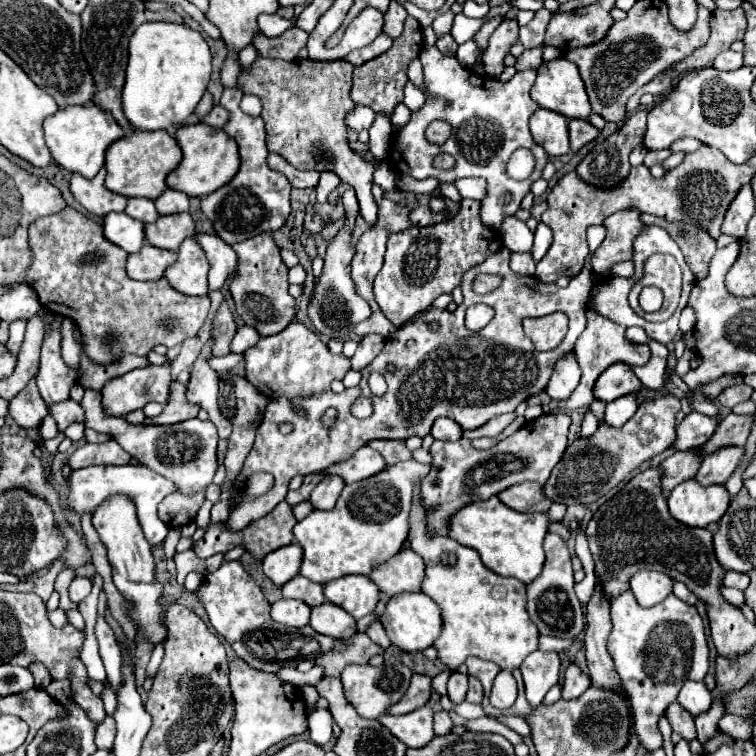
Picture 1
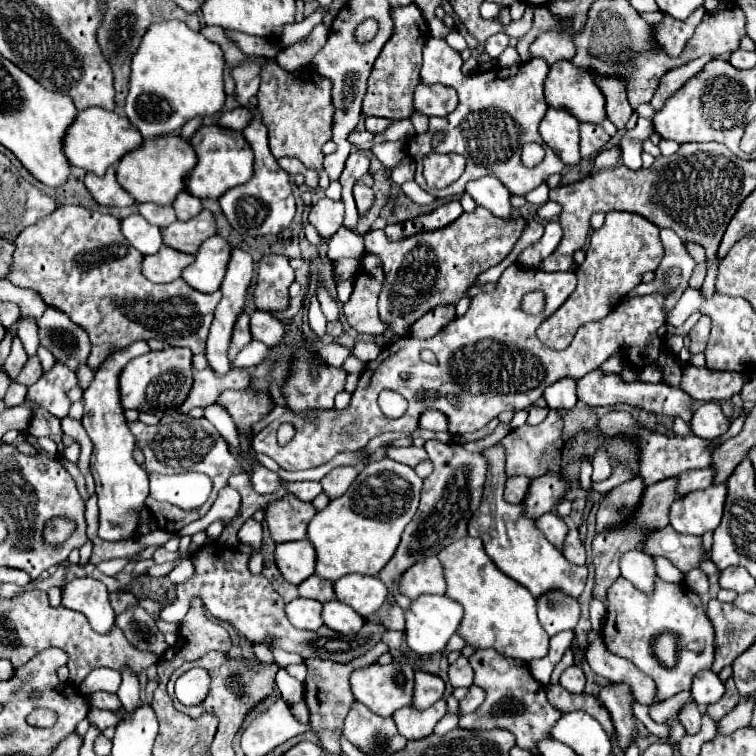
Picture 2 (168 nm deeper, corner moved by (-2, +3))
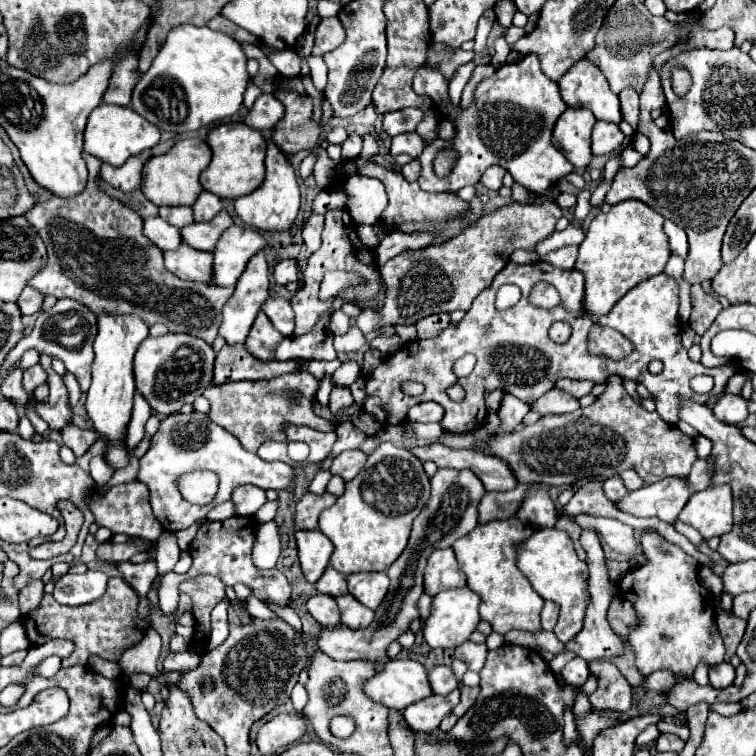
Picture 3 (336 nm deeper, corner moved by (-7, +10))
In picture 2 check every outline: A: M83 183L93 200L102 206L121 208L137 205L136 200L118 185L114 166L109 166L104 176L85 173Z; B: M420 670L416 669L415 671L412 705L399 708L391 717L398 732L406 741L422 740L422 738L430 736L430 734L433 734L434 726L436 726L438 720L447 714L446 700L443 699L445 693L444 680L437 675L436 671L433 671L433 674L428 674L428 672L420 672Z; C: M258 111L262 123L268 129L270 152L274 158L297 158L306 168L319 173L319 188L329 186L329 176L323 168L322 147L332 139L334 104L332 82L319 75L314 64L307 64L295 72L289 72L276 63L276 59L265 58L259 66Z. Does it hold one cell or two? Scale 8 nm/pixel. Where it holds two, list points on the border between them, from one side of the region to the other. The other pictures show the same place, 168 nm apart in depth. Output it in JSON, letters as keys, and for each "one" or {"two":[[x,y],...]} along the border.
{"A":"one","B":{"two":[[442,699],[438,699],[423,709],[411,706]]},"C":"one"}

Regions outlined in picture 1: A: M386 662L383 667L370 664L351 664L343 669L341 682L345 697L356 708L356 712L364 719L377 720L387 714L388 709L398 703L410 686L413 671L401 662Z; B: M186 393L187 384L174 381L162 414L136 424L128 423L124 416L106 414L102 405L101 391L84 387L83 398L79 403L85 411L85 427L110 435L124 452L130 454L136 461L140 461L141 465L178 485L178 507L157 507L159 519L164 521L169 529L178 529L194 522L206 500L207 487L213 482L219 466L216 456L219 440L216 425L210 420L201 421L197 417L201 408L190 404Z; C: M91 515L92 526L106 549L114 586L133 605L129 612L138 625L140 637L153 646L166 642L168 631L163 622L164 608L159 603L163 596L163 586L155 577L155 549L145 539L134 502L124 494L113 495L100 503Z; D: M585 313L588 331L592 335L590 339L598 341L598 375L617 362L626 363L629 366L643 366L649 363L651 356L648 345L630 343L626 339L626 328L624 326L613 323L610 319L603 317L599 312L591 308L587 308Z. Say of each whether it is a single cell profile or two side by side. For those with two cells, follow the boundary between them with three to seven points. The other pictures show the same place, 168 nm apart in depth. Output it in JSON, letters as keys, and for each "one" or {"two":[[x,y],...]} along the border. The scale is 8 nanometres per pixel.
{"A":"one","B":{"two":[[196,417],[193,416],[169,424],[143,423]]},"C":"one","D":"one"}

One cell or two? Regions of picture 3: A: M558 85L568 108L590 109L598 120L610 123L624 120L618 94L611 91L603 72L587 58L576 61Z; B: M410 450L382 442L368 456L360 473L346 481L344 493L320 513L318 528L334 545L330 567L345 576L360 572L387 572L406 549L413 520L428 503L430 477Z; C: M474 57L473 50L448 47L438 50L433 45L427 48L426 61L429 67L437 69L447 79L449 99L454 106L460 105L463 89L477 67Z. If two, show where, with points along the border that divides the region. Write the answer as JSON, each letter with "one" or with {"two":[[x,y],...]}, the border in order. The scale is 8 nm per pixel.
{"A":"one","B":"one","C":{"two":[[473,60],[461,64],[454,71],[448,82]]}}

